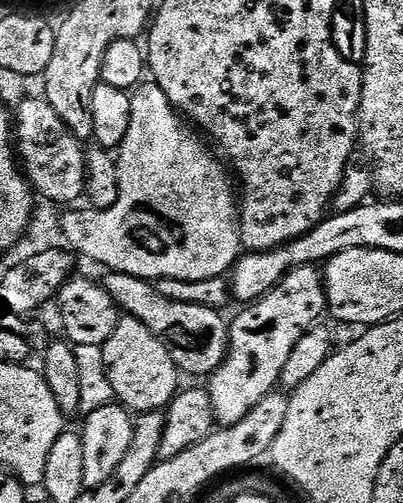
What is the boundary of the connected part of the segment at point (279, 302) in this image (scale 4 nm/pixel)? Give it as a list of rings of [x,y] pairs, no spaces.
[[[314,265],[299,266],[258,302],[240,310],[243,311],[229,326],[227,356],[209,378],[215,421],[223,428],[245,420],[264,396],[279,386],[285,360],[289,360],[293,348],[297,348],[297,340],[301,340],[327,310],[323,275]]]

